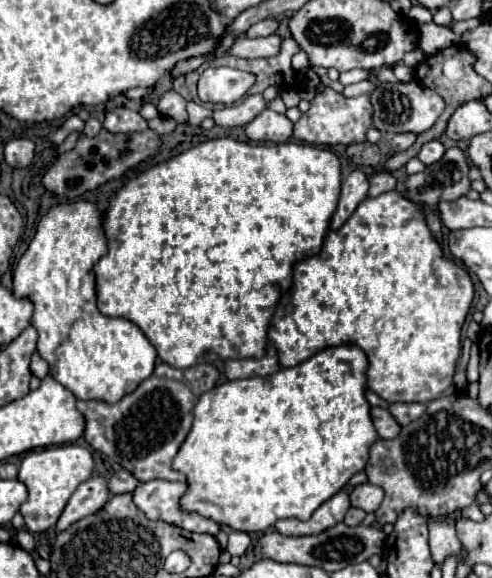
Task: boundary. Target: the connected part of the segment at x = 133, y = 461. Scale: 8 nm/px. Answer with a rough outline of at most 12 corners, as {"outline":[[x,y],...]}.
{"outline":[[158,364],[116,404],[78,400],[84,440],[140,482],[172,458],[218,370]]}

